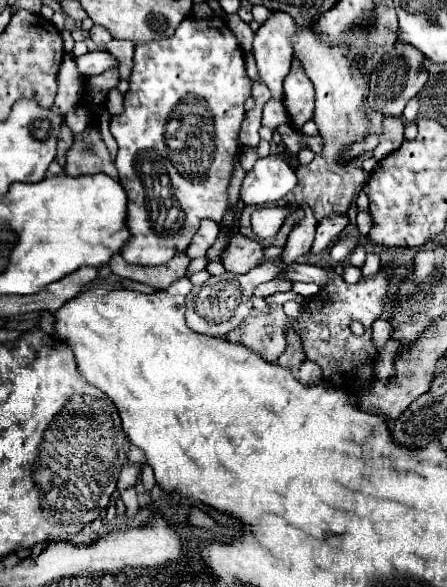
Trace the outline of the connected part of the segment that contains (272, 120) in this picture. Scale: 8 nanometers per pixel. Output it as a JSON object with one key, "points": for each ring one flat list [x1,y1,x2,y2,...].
{"points":[[270,99,264,107,264,115,262,115,262,125,264,127,270,127,272,131,276,131,280,125,284,123,290,123,290,117,288,117,288,111,284,107,284,103,276,101,276,99]]}

